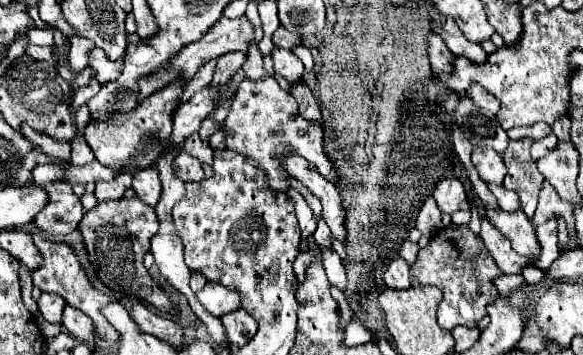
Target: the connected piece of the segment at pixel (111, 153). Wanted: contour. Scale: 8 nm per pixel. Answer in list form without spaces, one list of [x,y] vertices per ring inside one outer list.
[[[173,80],[171,84],[167,84],[167,88],[161,88],[159,92],[147,96],[135,108],[135,112],[115,114],[115,116],[111,116],[109,122],[93,122],[91,120],[85,128],[85,140],[91,146],[95,158],[101,164],[107,164],[107,168],[119,168],[119,164],[123,164],[123,160],[135,160],[135,164],[131,164],[131,168],[151,166],[161,156],[161,150],[153,150],[145,142],[147,142],[147,138],[151,138],[155,142],[167,144],[167,140],[171,136],[171,128],[173,128],[171,116],[181,106],[183,86],[185,86],[185,80]]]

